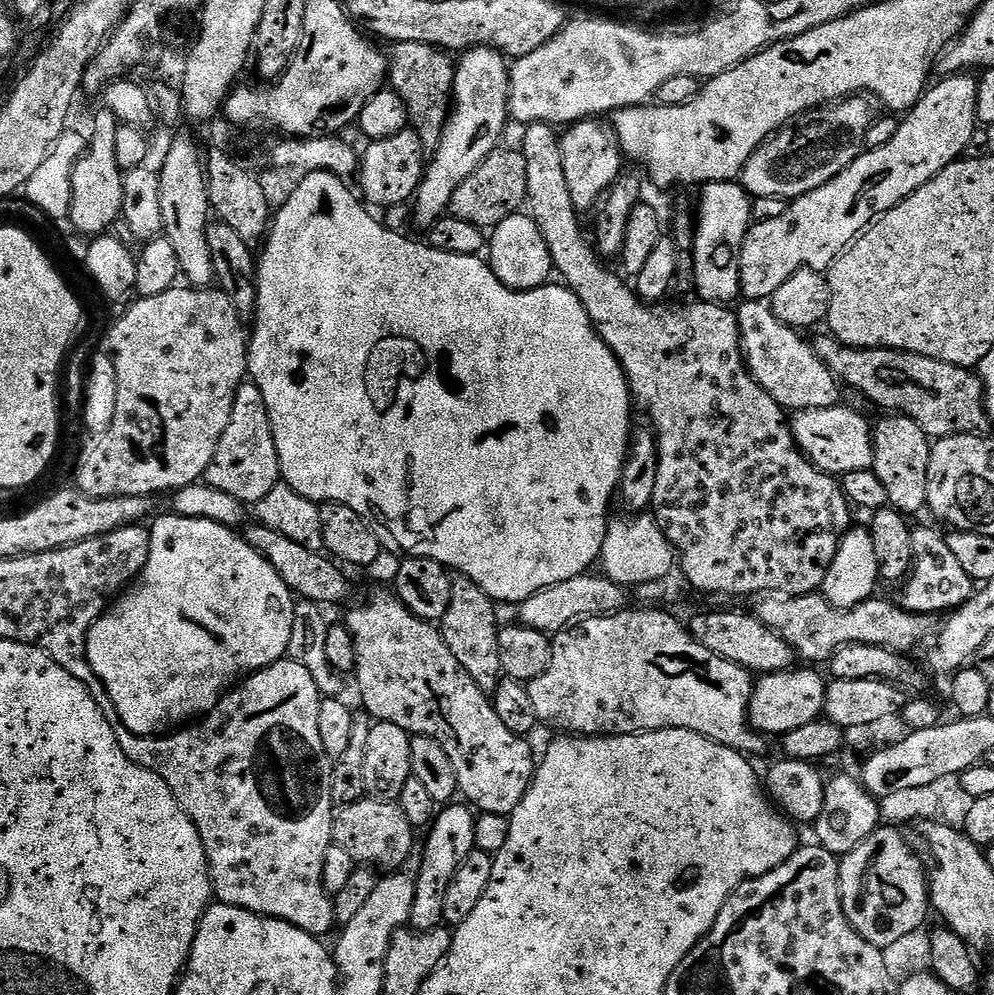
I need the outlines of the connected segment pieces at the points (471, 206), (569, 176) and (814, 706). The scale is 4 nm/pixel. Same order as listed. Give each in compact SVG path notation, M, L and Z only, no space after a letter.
M501 146L454 190L454 198L450 215L454 218L462 218L462 222L470 222L474 226L491 230L500 225L502 221L517 215L525 207L528 199L526 190L526 158L523 151L507 146Z
M600 118L580 120L561 135L560 145L564 159L562 167L566 169L566 186L570 190L570 198L574 198L577 213L585 214L584 212L590 211L592 207L595 209L605 199L609 189L621 179L622 153L620 143L616 140L616 131Z
M800 667L786 672L769 672L755 681L749 708L749 720L752 727L757 732L763 732L765 737L782 738L790 730L798 730L798 726L806 726L806 722L821 719L828 689L825 677L820 677L816 673L819 671L811 667Z

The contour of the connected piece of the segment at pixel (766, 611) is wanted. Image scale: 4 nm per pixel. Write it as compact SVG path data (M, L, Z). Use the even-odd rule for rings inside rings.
M770 592L755 601L754 615L770 630L777 632L792 647L792 651L796 653L801 661L807 662L812 666L820 666L816 664L822 663L823 660L824 663L831 661L832 655L847 644L869 644L879 648L888 648L891 652L908 654L913 651L911 648L915 644L920 644L924 639L926 639L925 641L929 639L928 631L931 630L932 623L934 623L933 617L920 616L916 612L907 612L906 609L900 607L899 603L892 601L891 604L888 600L880 599L873 598L847 609L834 606L820 592L811 592L801 596Z

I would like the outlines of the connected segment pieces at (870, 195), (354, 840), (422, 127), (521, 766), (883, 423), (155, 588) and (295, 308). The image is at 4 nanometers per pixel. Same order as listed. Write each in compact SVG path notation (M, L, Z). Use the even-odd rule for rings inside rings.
M957 74L937 79L921 96L920 101L901 119L898 134L886 146L861 152L853 164L846 166L842 174L838 174L826 186L818 186L818 190L810 190L810 194L799 196L791 201L786 210L778 218L770 218L753 223L746 234L744 249L740 255L742 282L740 291L744 300L768 300L790 278L790 274L798 274L798 270L809 268L815 272L824 272L832 267L846 248L852 247L856 237L861 235L877 218L898 206L907 196L914 194L926 182L930 182L946 166L956 163L965 155L972 135L978 129L976 119L976 103L978 102L978 80L972 74Z
M365 798L335 809L332 817L332 839L357 866L371 866L377 870L393 870L403 867L414 855L412 848L414 829L406 822L399 803L379 798Z
M406 42L397 44L390 52L390 88L406 102L411 131L418 134L425 153L436 151L442 142L442 130L452 107L452 87L456 78L456 64L447 51L430 44Z
M391 591L376 592L369 598L368 604L364 604L361 608L356 608L346 617L346 623L350 634L354 638L354 646L358 650L358 658L356 659L356 671L354 679L360 687L360 700L363 711L372 717L373 721L394 722L394 726L402 726L402 730L406 730L412 736L429 736L434 738L442 746L442 750L446 750L446 755L450 757L450 763L454 766L454 774L458 778L458 792L461 797L473 809L479 810L481 813L489 816L506 816L511 817L512 812L522 802L522 798L528 793L529 786L532 785L532 778L536 774L538 767L538 756L532 753L532 748L528 745L529 741L523 736L514 734L502 723L502 718L498 718L498 714L494 710L489 693L483 692L474 682L474 678L470 678L470 674L466 674L466 670L462 670L462 666L458 662L458 658L454 658L454 654L450 654L450 650L446 646L446 642L440 637L439 627L433 626L429 621L419 620L408 607L405 606Z
M888 414L885 417L874 424L871 469L878 474L889 505L897 512L925 511L928 508L928 471L932 453L930 438L909 416Z
M157 515L151 521L150 558L146 558L146 566L140 571L139 576L111 601L108 611L103 612L96 619L88 635L88 661L94 674L102 678L102 686L106 686L106 694L110 694L110 702L114 702L121 722L134 734L157 738L197 718L207 716L210 710L214 710L214 706L218 706L224 693L241 678L247 678L254 672L261 672L266 666L285 659L288 656L290 630L294 626L294 610L296 609L294 593L288 589L286 582L282 582L278 570L274 570L274 566L270 566L270 562L266 562L266 558L262 558L258 550L251 548L247 539L239 531L202 518L167 515L160 517Z
M309 172L301 180L304 181L289 194L288 201L281 208L275 209L267 237L262 245L262 251L258 256L256 314L254 317L256 325L251 325L248 342L248 376L251 383L256 384L258 390L262 390L262 398L266 398L266 410L270 414L270 422L274 430L274 442L280 459L280 474L283 483L288 484L308 500L315 502L352 504L355 501L355 496L360 492L362 499L369 500L390 523L396 524L393 526L392 532L400 539L401 546L406 550L405 553L432 557L453 573L470 578L470 582L478 582L478 586L482 586L482 590L486 590L486 594L491 600L501 604L521 604L526 598L538 594L538 590L546 590L550 586L558 586L558 582L566 582L575 576L585 575L591 569L588 567L599 561L600 551L604 545L604 536L608 533L610 523L608 507L612 504L612 496L614 500L617 495L624 463L628 457L628 445L634 431L634 425L632 425L634 397L624 368L617 362L615 354L609 350L606 342L602 342L602 338L596 333L596 327L590 322L590 318L576 293L560 282L549 282L529 292L515 292L512 288L507 288L493 274L492 266L487 259L480 256L446 254L427 242L419 244L416 240L407 240L404 237L406 235L400 232L392 232L377 217L375 220L367 212L369 209L362 203L361 197L355 191L352 193L344 185L347 183L341 177L329 172Z

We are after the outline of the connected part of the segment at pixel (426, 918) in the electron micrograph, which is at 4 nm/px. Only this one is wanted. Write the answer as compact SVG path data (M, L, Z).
M452 802L441 807L436 814L435 822L427 829L428 837L424 840L424 852L420 856L421 868L417 875L417 890L411 917L411 927L418 932L428 932L444 924L442 906L446 899L446 890L458 866L476 847L476 817L467 803Z

